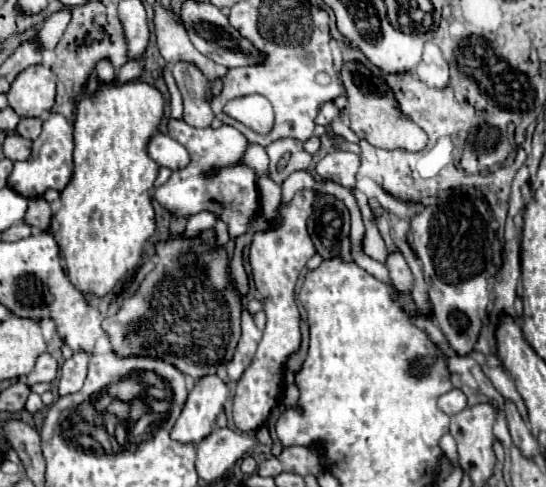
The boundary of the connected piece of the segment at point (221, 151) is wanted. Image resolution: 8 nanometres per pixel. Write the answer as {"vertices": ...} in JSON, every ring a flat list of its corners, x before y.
{"vertices":[[170,119,168,129,170,129,170,137,180,139,180,143,188,149,192,161,186,169,174,171,162,187,154,189,154,199,162,207,178,215,194,215,204,209,212,211,218,219,228,223,230,237,238,237,246,233,248,221,258,211,256,173,242,163,242,157,248,147,246,137,230,125,222,125,218,129,212,127,196,129,176,119]]}

